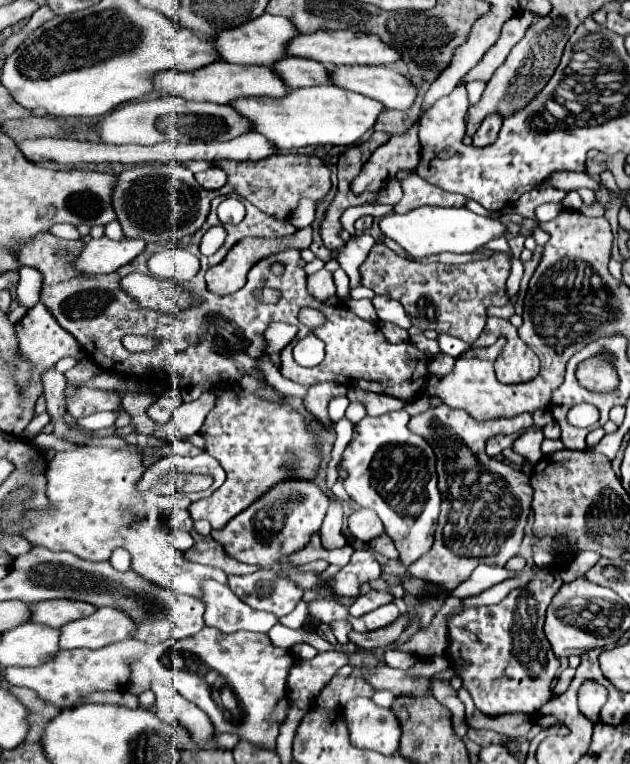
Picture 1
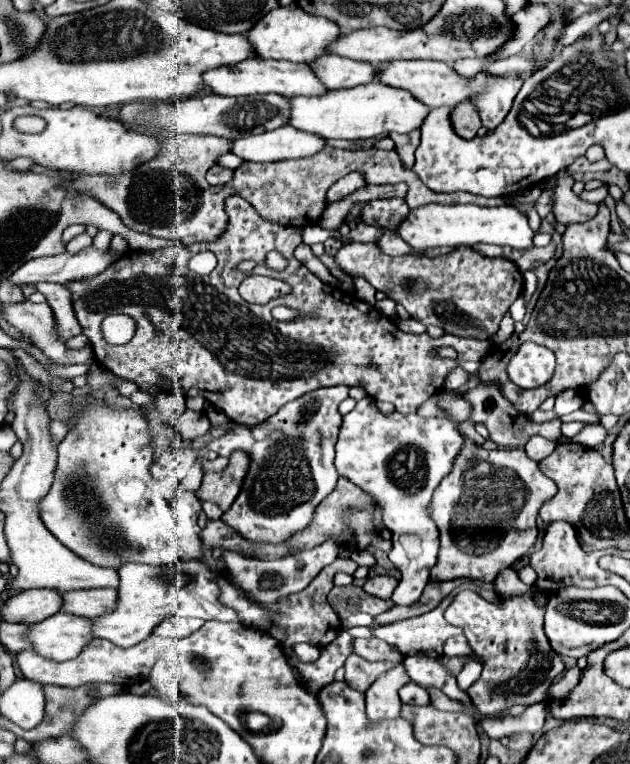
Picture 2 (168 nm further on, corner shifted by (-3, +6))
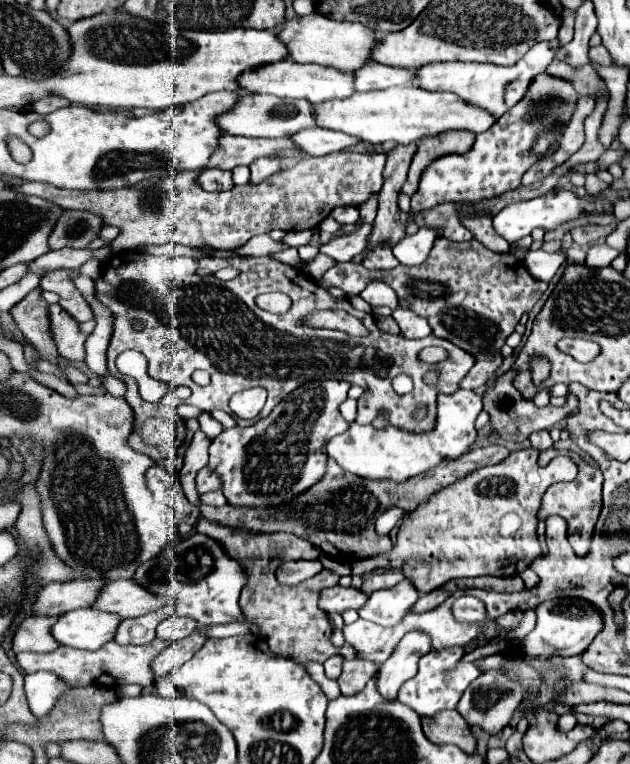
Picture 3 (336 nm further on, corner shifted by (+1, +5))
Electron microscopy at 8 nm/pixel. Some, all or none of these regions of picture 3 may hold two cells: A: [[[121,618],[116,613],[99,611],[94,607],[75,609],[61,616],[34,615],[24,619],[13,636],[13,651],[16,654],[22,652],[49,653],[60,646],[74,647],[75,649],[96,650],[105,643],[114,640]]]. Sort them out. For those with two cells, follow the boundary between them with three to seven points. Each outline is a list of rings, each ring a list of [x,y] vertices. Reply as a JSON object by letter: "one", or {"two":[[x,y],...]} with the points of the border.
{"A":{"two":[[58,616],[51,628],[51,634],[60,645]]}}

